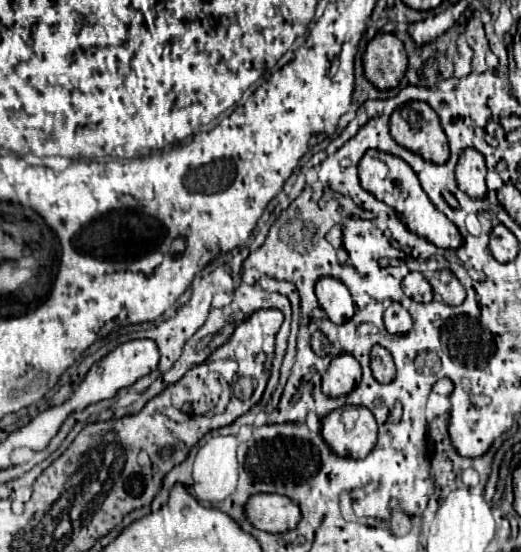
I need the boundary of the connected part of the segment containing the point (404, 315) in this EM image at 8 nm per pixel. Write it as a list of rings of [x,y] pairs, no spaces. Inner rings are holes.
[[[387,303],[385,313],[383,313],[383,323],[385,323],[387,333],[391,335],[405,335],[413,325],[411,315],[401,303]]]

